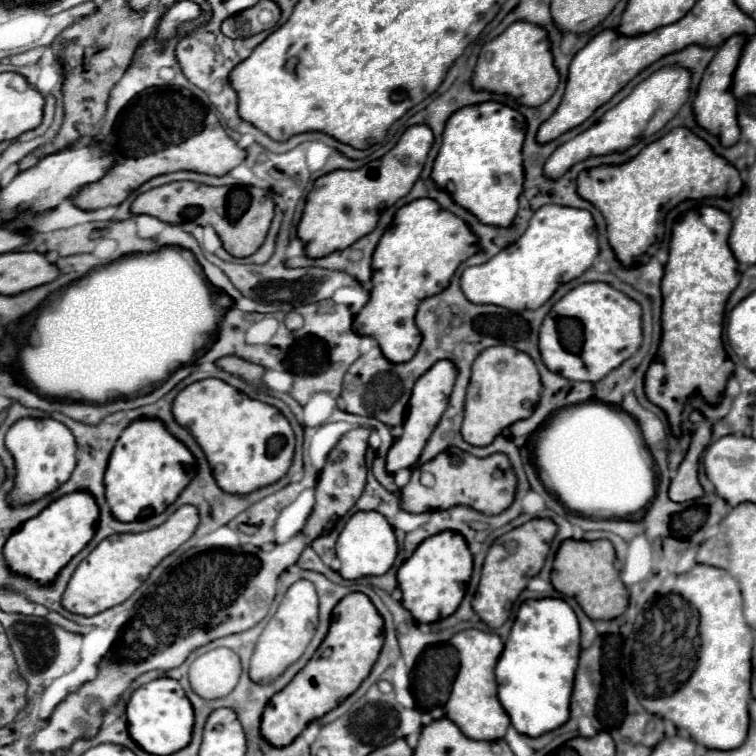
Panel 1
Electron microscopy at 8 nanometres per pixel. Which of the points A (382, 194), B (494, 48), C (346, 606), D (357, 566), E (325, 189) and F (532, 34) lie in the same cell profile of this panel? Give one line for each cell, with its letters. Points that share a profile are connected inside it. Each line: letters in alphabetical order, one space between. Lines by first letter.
A E
B F
C
D

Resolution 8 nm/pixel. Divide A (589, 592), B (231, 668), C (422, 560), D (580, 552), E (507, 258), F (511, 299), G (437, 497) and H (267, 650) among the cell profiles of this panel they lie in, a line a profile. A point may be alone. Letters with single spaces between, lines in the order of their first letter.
A D
B
C
E F
G
H

